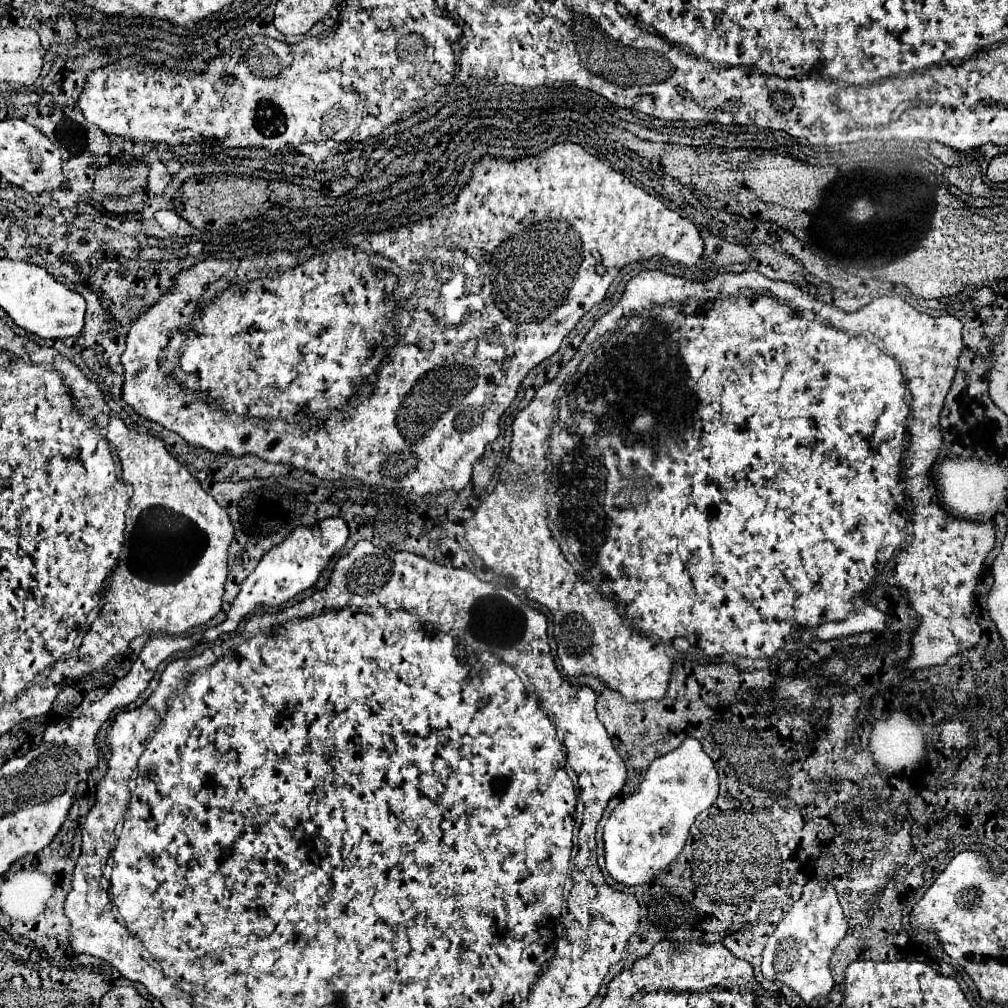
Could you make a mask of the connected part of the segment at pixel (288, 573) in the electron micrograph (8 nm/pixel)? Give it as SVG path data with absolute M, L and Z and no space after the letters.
M327 518L327 520L323 520L311 528L307 528L307 526L295 528L293 534L289 534L289 538L281 546L275 546L273 550L269 550L261 558L257 568L241 582L241 594L237 594L235 602L231 604L227 620L223 624L219 624L219 634L235 632L239 622L249 612L253 612L253 608L257 608L257 606L281 606L287 600L295 598L299 592L311 588L317 582L319 574L329 564L331 556L345 546L347 538L349 538L349 528L347 528L347 522L343 518Z

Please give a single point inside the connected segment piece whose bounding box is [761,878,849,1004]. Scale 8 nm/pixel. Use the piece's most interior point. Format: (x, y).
(797, 955)

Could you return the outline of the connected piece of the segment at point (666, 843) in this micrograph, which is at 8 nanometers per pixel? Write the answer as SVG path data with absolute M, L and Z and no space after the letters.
M687 738L679 748L655 758L637 792L623 798L603 828L605 868L621 884L639 886L665 870L683 850L697 814L719 796L719 776L699 740Z

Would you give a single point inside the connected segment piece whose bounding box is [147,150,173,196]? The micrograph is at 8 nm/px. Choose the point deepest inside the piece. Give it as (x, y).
(159, 178)

